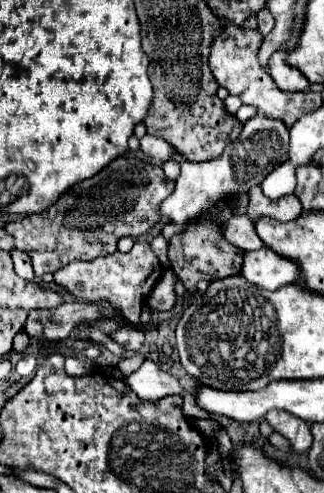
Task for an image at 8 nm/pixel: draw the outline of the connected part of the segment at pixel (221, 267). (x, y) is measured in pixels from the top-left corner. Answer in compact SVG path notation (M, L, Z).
M199 217L197 221L189 223L189 229L183 233L175 233L169 239L169 261L173 273L183 281L187 293L185 299L195 295L197 281L217 281L231 275L239 275L243 263L243 251L235 245L227 245L227 239L221 233L221 225L211 219Z

